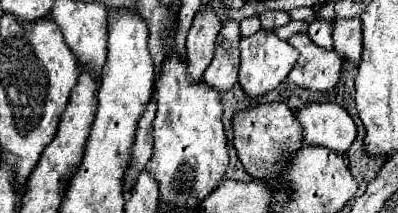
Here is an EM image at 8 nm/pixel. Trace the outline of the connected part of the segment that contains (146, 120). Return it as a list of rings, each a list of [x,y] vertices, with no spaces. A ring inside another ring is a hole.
[[[154,99],[146,105],[146,111],[138,123],[136,129],[136,141],[134,141],[134,149],[132,149],[132,161],[130,167],[124,175],[124,191],[128,195],[128,191],[134,187],[138,175],[144,171],[148,159],[152,157],[152,121],[156,117],[156,103]]]

